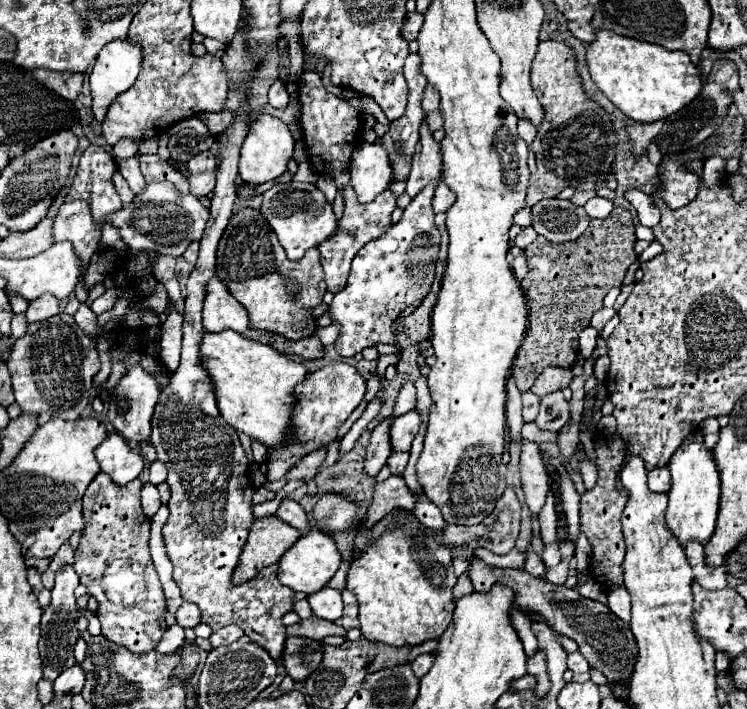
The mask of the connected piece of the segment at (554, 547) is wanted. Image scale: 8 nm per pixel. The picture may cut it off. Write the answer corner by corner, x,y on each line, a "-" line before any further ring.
558,543
551,544
551,546
545,546
545,552
543,552
543,562
545,566
553,568
561,562
561,552
559,552

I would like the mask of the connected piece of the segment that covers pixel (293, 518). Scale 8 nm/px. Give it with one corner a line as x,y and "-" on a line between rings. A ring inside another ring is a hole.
285,498
285,500
281,502
281,506
279,506
279,510
277,510
277,514
275,514
275,516
277,516
277,518
281,518
283,522
287,522
289,526
297,528
301,534
309,532
309,524
307,524
305,510
303,510
303,508
299,506
299,502
295,502
295,500

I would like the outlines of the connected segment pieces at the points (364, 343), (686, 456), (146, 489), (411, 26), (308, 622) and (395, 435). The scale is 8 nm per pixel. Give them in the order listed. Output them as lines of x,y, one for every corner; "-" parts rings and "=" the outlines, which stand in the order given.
437,182
425,186
403,216
383,236
367,242
353,258
351,274
345,290
337,292
329,306
329,318
339,326
335,350
339,356
355,356
363,348
375,344
395,344
391,322
409,306
423,304
435,278
435,262
439,254
439,230
433,222
431,198
=
699,430
693,432
687,440
683,440
683,444
677,448
677,452
669,460
669,470
671,470
671,490
667,492
669,504
665,510
665,520
671,534
683,546
687,546
687,542
691,540
707,544
713,536
715,520
717,520
719,474
717,474
717,466
713,462
711,450
705,448
703,434
=
145,482
143,488
141,488
141,504
143,504
143,512
147,516
153,516
159,510
159,506
161,506
157,486
153,486
151,482
=
411,12
409,16
406,17
403,27
407,27
407,32
417,36
417,32
421,29
423,25
423,14
419,12
=
311,616
311,618
299,620
293,626
287,626
287,634
289,636
305,636
305,638
313,638
313,640
323,640
327,636
345,636
345,630
341,626
337,626
335,622
=
411,410
399,418
395,418
391,426
391,446
393,450
409,452
413,438
419,434
421,428
421,414
417,410

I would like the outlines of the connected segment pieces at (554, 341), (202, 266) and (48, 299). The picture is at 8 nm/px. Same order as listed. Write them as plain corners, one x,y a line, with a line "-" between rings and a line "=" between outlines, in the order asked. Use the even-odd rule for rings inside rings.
613,208
613,212
605,218
593,218
585,234
573,242
563,244
551,244
545,238
537,236
535,242
531,242
525,250
529,272
521,280
521,288
529,302
529,328
523,338
523,344
519,348
519,354
513,362
513,378
519,390
529,390
533,384
533,376
537,376
547,366
561,366
571,368
577,362
579,356
579,332
589,326
589,320
593,312
603,308
603,298
611,288
621,288
625,280
625,272
631,266
631,262
637,258
633,244
635,238
635,226
631,220
631,214
625,208
=
243,16
241,26
237,28
225,54
221,56
225,74
233,82
233,90
243,94
243,98
229,128
217,136
221,162
217,168
217,186
211,198
211,216
205,234
201,238
201,250
195,270
191,272
187,282
181,364
173,372
169,386
165,386
155,406
155,414
151,420
153,426
151,444
157,452
157,458
169,470
167,484
171,488
171,500
169,500
171,514
163,528
163,538
165,538
167,556
175,568
173,580
181,588
183,600
197,604
201,610
201,620
213,630
235,624
243,628
243,632
253,642
265,648
275,662
281,662
285,640
287,640
281,616
293,610
291,598
295,592
291,588
285,588
277,580
277,566
263,568
253,580
245,584
237,586
231,582
233,570
237,566
242,547
249,536
249,528
255,520
251,512
253,484
247,476
249,462
239,442
237,430
225,424
225,420
221,418
213,380
199,354
199,346
205,334
201,324
205,288
211,276
215,276
217,242
233,214
233,204
237,198
237,186
235,186
237,162
239,162
241,144
249,130
247,118
251,114
249,96
247,96
249,78
259,68
259,58
247,44
247,34
249,34
249,16
=
45,294
45,296
29,302
29,308
25,312
29,324
49,320
55,314
59,314
59,300
55,300
51,294

